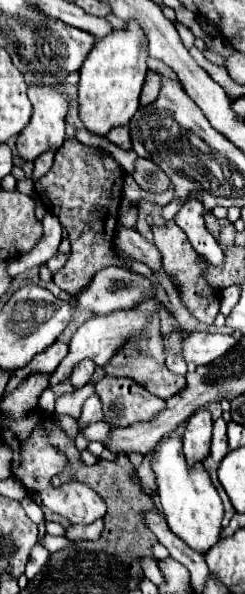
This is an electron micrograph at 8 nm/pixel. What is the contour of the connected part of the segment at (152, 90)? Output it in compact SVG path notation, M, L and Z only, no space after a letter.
M153 70L147 72L147 80L143 84L143 92L141 92L141 106L147 106L151 102L157 100L159 96L159 90L161 90L161 76Z

